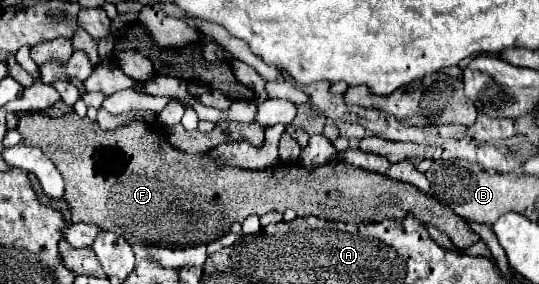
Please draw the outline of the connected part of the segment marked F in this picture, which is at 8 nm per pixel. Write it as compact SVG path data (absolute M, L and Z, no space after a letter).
M69 112L67 116L63 118L49 118L49 116L41 116L41 114L33 114L33 116L21 116L19 118L19 126L17 126L17 132L21 134L21 142L25 146L39 146L47 158L55 164L55 168L59 170L59 174L63 176L65 180L65 188L67 188L67 206L71 210L71 222L95 222L95 226L103 226L103 230L111 230L119 236L123 236L131 246L133 244L141 244L141 246L171 246L171 248L187 248L187 246L197 246L197 244L211 244L213 240L219 240L221 236L225 236L229 232L229 226L233 222L243 222L247 216L251 214L257 214L257 216L263 216L267 212L285 212L287 208L295 210L297 216L319 216L319 218L325 218L325 220L339 220L339 222L353 222L353 224L363 224L363 222L381 222L381 220L403 220L407 218L407 214L413 214L421 224L431 224L435 226L437 230L441 230L443 234L449 236L449 240L457 246L457 248L469 248L473 246L477 240L481 240L469 226L463 218L459 218L453 210L449 210L447 206L439 204L433 196L429 196L427 192L411 186L411 184L405 184L405 182L397 182L397 180L391 180L383 174L373 174L373 172L367 172L367 170L361 170L361 168L355 168L355 166L349 166L345 164L343 160L333 160L313 172L305 172L303 168L299 168L295 162L291 166L279 166L275 164L273 168L267 168L267 170L243 170L243 168L217 168L207 154L197 154L197 156L191 156L191 154L185 154L177 148L173 148L169 142L167 142L167 136L163 130L153 130L149 124L145 122L131 122L129 126L123 126L123 128L117 128L115 132L103 132L99 130L97 122L89 122L87 118L79 118L75 112Z

